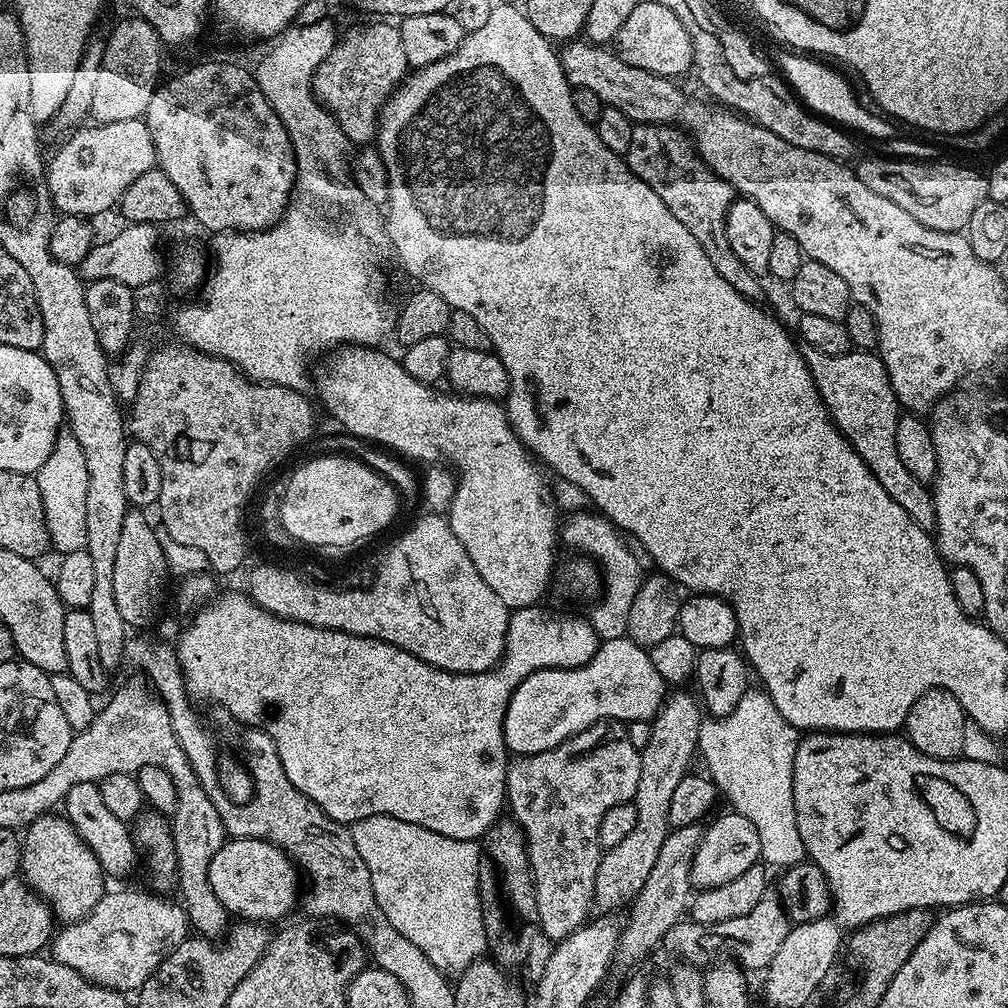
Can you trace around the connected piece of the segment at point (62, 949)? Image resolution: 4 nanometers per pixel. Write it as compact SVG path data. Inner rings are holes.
M105 891L90 915L65 923L61 927L64 929L61 932L59 929L55 933L50 944L51 955L57 962L70 966L70 970L76 970L78 974L82 974L82 978L90 982L112 988L115 992L135 993L151 978L154 970L158 970L160 962L190 935L188 916L184 913L183 907L175 899L159 900L158 897L151 896L156 894L148 892Z

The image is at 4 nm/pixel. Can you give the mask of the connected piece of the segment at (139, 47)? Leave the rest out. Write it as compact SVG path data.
M128 14L112 28L104 40L102 66L94 85L94 102L91 119L97 124L139 120L150 106L150 98L156 92L160 76L160 36L144 17Z

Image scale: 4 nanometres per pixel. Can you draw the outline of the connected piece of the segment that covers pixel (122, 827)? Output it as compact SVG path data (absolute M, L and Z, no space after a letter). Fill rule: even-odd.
M78 782L78 786L70 786L70 790L62 801L63 815L76 827L76 832L90 846L94 858L102 866L105 877L128 876L138 864L138 849L129 825L123 820L114 818L114 814L104 805L99 783Z

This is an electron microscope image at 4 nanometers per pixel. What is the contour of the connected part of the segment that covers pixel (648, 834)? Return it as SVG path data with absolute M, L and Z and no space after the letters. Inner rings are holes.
M672 690L664 697L664 703L656 712L656 716L650 721L650 739L646 741L646 746L640 749L640 773L638 774L638 790L636 791L636 821L634 830L618 842L618 846L607 849L600 857L598 874L596 875L596 894L594 904L600 910L612 910L608 908L620 908L631 905L635 896L646 886L646 878L650 878L650 869L654 866L654 861L658 858L658 850L662 850L662 842L669 834L670 825L670 801L674 795L674 790L678 782L682 782L684 776L689 775L692 764L692 755L695 757L698 752L698 730L702 719L702 708L697 697L691 691L678 692L682 690Z

